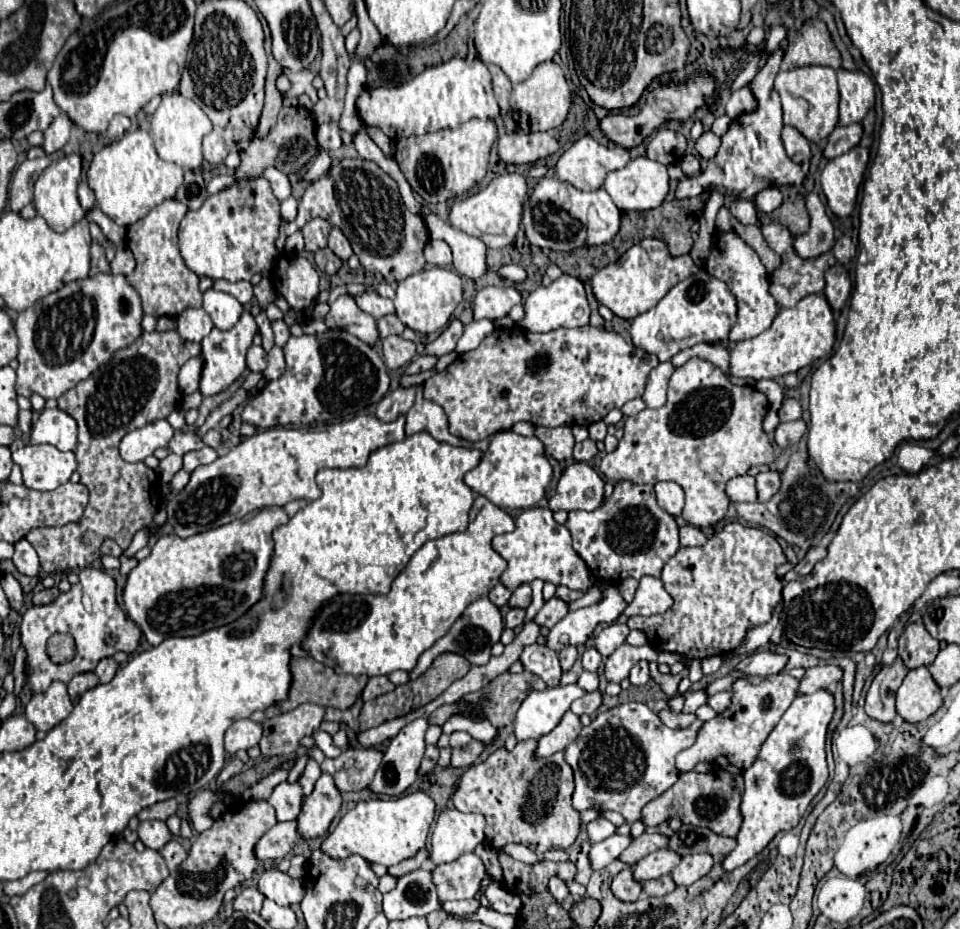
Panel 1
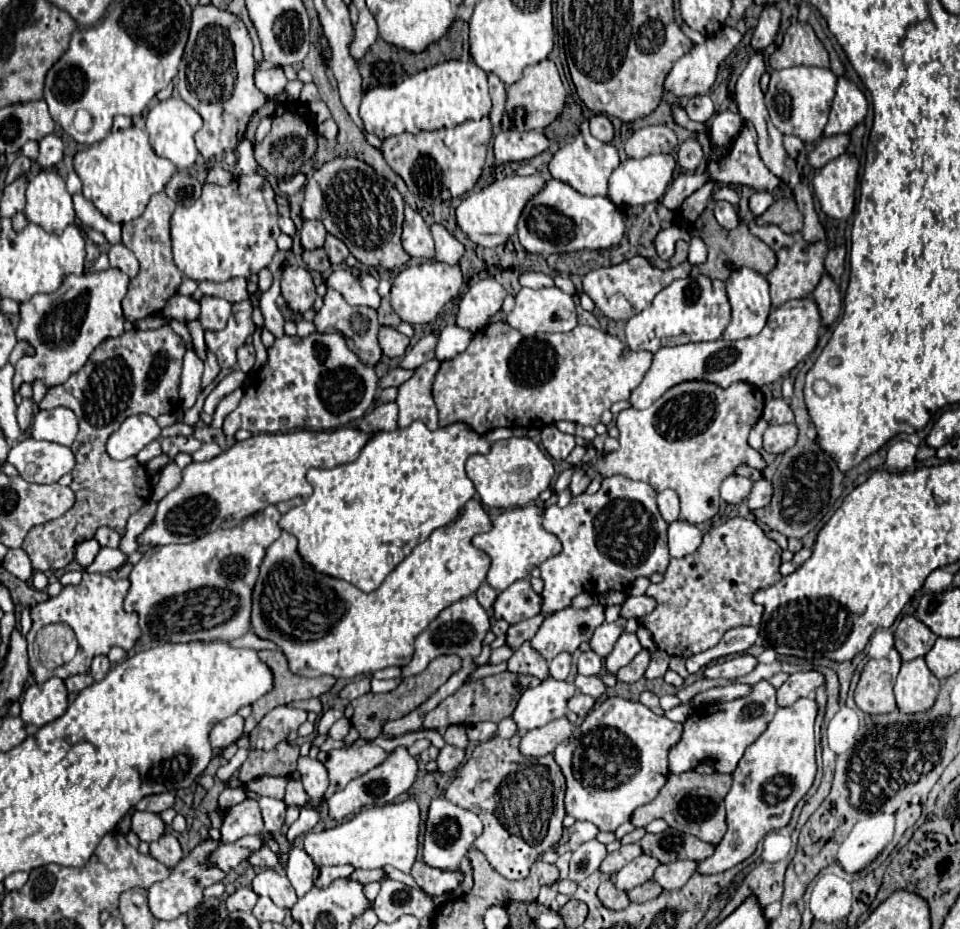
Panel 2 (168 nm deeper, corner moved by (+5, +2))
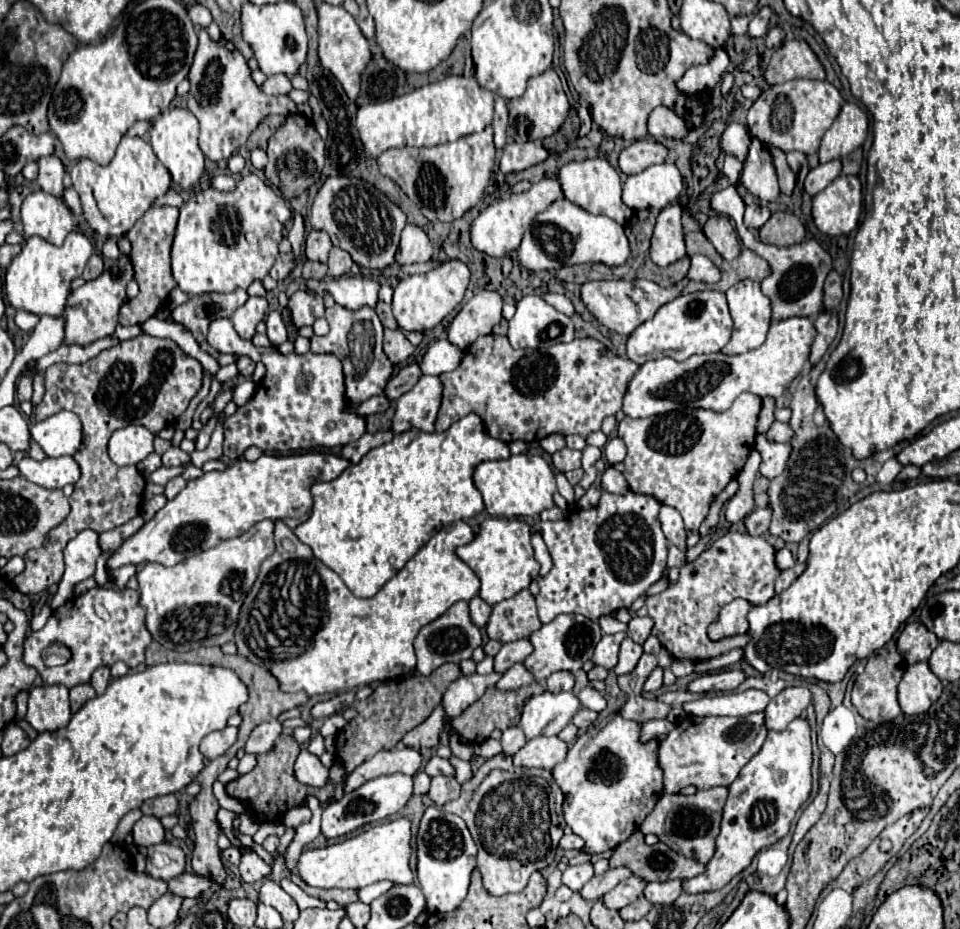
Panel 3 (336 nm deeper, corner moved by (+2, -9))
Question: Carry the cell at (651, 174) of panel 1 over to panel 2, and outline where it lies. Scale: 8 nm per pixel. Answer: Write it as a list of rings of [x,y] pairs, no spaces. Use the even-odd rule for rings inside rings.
[[[647,155],[643,159],[627,159],[623,161],[609,179],[609,197],[617,207],[631,207],[631,205],[645,205],[651,201],[659,201],[673,181],[675,173],[675,159],[673,155]]]

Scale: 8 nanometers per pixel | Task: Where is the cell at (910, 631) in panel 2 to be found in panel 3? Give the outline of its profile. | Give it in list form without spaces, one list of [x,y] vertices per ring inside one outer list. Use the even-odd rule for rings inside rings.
[[[922,622],[906,624],[898,636],[898,652],[902,654],[906,664],[928,660],[938,644],[940,640]]]

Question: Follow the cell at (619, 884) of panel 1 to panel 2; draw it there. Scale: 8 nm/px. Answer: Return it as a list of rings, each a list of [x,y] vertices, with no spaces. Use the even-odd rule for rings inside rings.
[[[603,881],[603,883],[599,885],[597,897],[599,897],[599,901],[603,903],[603,907],[607,907],[607,909],[611,909],[611,911],[619,911],[619,909],[625,909],[625,907],[629,905],[627,893],[617,891],[611,881]]]

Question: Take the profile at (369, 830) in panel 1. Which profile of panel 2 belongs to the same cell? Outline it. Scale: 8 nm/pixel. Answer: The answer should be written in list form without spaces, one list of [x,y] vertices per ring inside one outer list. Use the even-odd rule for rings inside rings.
[[[411,797],[401,803],[387,803],[383,807],[365,807],[353,819],[333,829],[307,833],[303,849],[317,867],[353,865],[355,869],[379,869],[383,865],[393,865],[403,873],[409,873],[417,857],[419,821],[419,805]]]

